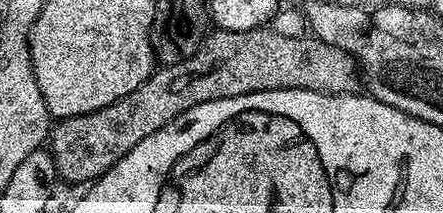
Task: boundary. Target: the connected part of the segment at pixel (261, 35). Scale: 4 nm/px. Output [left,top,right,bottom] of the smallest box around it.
[46,28,362,183]

